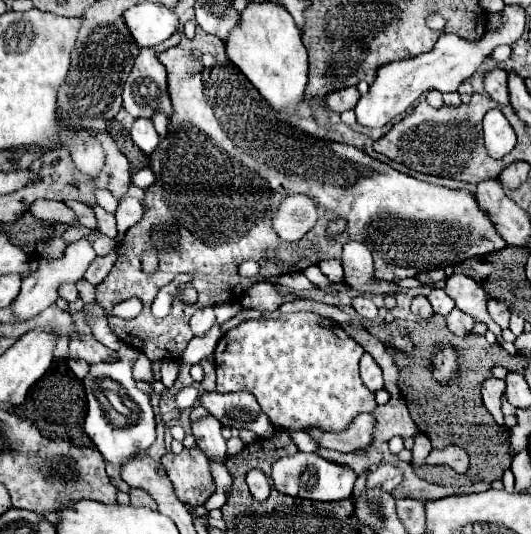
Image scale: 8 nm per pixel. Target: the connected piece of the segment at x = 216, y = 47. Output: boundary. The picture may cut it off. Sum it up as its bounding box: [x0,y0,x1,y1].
[96,27,507,361]

